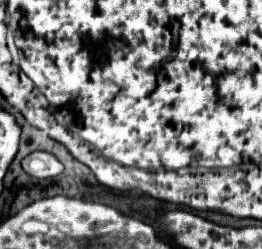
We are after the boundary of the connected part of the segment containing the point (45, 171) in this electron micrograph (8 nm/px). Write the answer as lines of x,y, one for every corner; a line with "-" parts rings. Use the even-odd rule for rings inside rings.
34,151
28,157
22,159
22,169
36,179
50,179
50,177
58,177
64,171
64,165
46,151

